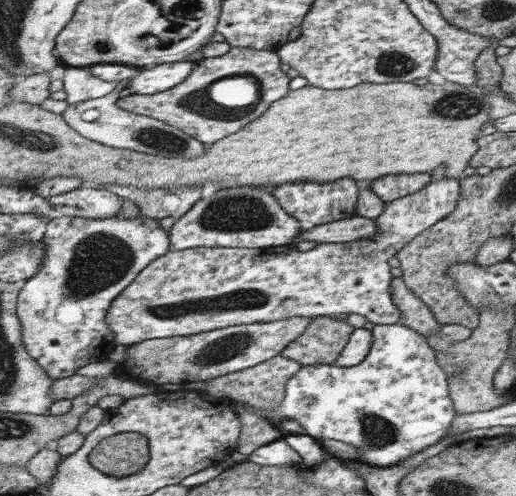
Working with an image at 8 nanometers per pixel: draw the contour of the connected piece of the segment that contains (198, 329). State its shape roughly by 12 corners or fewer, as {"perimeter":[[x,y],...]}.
{"perimeter":[[444,177],[370,238],[197,247],[110,308],[116,344],[292,317],[397,324],[388,259],[457,206]]}

